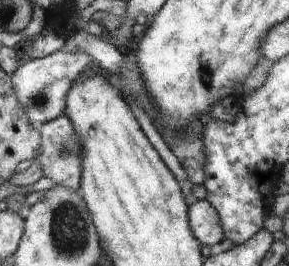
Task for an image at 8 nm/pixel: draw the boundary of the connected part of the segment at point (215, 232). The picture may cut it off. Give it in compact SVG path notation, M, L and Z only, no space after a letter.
M197 200L189 205L190 226L199 243L217 245L224 240L224 231L217 210L207 200Z

